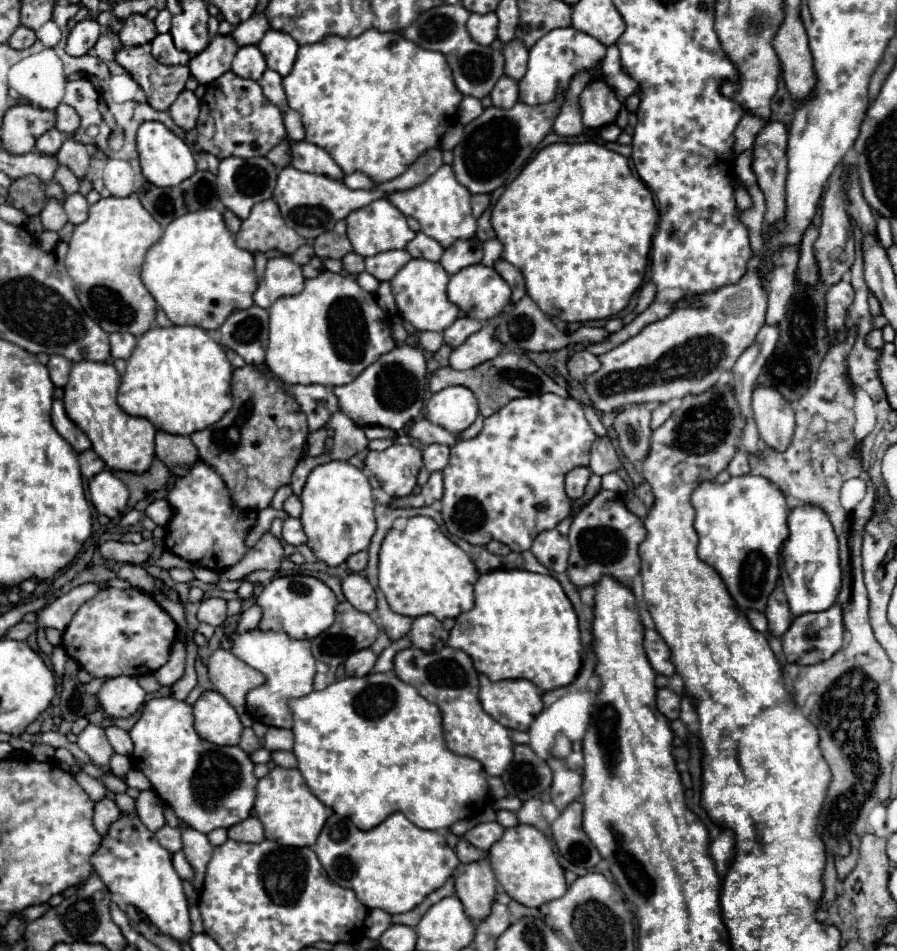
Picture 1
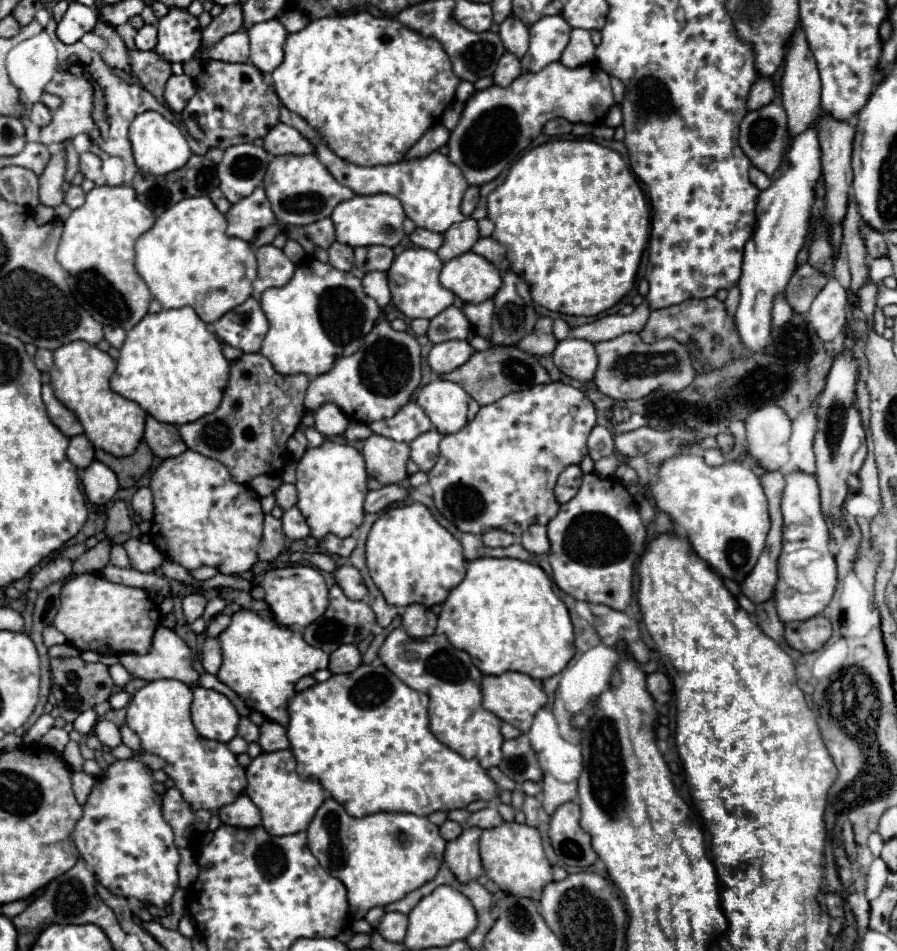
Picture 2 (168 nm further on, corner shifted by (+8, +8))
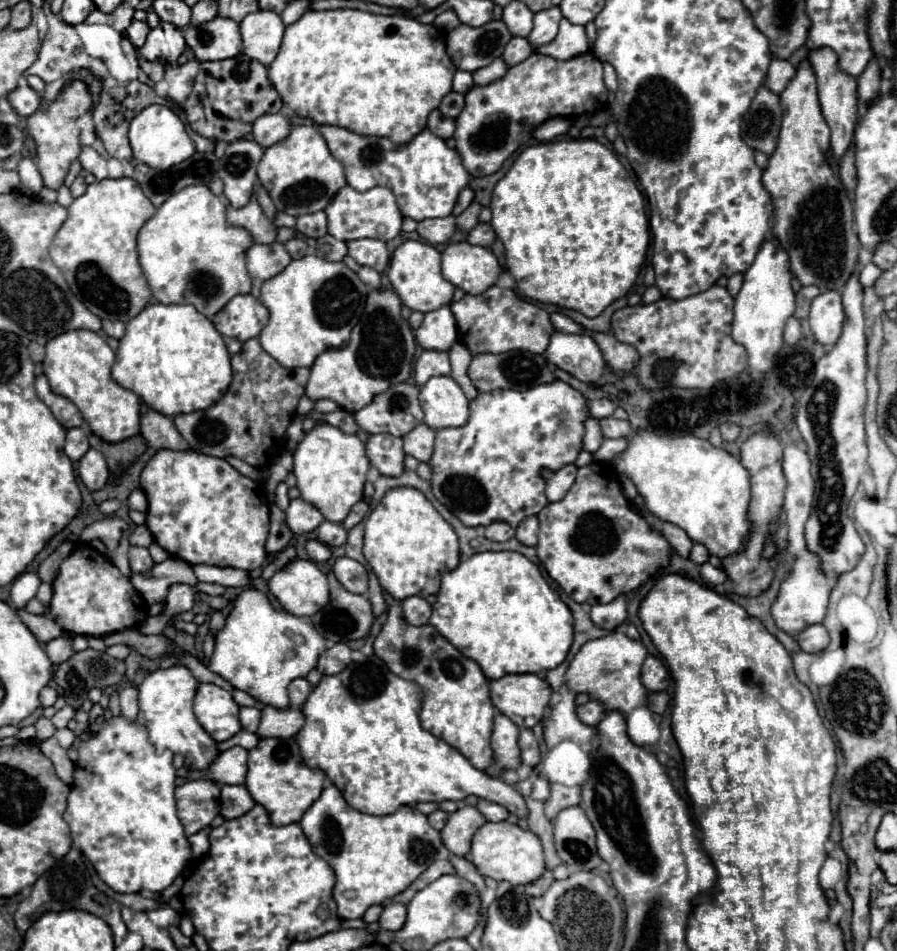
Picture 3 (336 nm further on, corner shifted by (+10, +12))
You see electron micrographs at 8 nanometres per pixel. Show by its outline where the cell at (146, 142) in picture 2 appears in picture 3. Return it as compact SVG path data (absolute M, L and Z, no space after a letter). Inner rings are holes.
M159 104L147 106L131 120L129 140L131 140L133 156L143 164L149 164L151 168L171 168L173 164L187 160L195 152L195 144L189 138L183 120L171 108L159 106Z

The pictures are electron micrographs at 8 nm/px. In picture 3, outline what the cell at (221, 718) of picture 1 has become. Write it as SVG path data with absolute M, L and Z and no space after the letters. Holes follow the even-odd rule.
M199 684L193 712L197 722L215 742L229 740L241 730L239 706L235 704L231 692L215 684Z

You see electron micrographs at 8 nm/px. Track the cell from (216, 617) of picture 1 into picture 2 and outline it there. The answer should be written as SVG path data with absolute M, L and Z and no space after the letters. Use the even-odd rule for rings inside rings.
M187 594L183 598L183 612L185 612L185 618L189 620L189 624L203 616L205 606L207 606L207 600L201 594Z

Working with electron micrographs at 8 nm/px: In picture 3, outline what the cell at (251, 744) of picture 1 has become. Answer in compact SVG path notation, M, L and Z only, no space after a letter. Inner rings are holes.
M241 708L241 724L247 732L257 732L259 728L259 720L261 720L261 712L257 708Z

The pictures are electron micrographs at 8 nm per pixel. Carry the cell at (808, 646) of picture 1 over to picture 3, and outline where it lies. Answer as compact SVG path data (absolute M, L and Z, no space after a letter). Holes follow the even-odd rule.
M815 624L815 626L805 628L799 636L795 636L795 640L799 642L801 650L809 652L809 654L821 652L821 650L825 650L829 646L829 634L827 634L823 624Z

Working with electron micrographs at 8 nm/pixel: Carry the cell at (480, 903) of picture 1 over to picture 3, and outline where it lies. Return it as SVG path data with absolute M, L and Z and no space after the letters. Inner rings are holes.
M461 806L457 812L449 814L449 820L441 830L443 844L453 854L467 856L473 832L477 832L477 828L481 828L485 822L485 816L475 806Z

